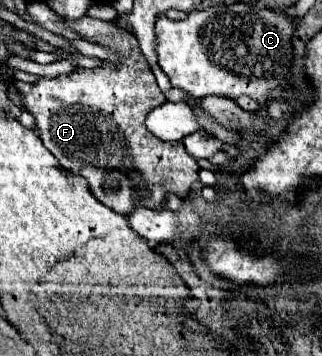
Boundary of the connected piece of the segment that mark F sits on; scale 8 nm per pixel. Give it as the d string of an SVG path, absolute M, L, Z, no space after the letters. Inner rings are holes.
M83 17L79 21L67 21L71 29L75 29L83 39L93 41L103 47L117 49L123 57L121 65L107 63L103 69L77 69L71 75L63 75L57 79L39 79L37 85L31 87L31 93L23 95L21 99L27 107L27 111L35 117L37 127L41 131L43 145L57 157L59 165L75 175L81 175L87 179L87 185L91 193L109 209L113 209L119 215L131 215L137 207L147 209L159 209L165 205L167 193L173 193L177 197L185 197L191 187L195 185L199 165L191 155L183 149L183 143L165 143L157 139L149 129L145 129L147 115L161 105L163 93L147 65L143 61L143 53L139 53L139 43L135 41L135 35L93 17ZM105 163L119 163L117 167L111 165L109 169Z

